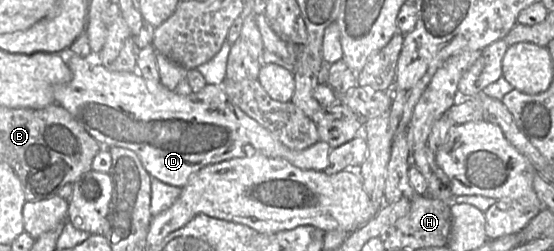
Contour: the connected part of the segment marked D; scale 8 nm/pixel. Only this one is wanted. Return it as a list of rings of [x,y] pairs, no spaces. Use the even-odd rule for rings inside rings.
[[[70,51],[70,57],[67,59],[67,66],[72,73],[72,79],[70,82],[57,85],[54,88],[54,99],[55,103],[64,107],[82,126],[83,128],[96,140],[102,147],[123,147],[135,152],[141,160],[141,163],[145,170],[149,173],[151,177],[160,180],[163,183],[169,184],[171,186],[183,188],[189,180],[189,177],[200,170],[201,168],[217,164],[223,161],[235,159],[235,158],[246,158],[251,157],[256,153],[261,153],[265,156],[271,158],[282,158],[290,162],[297,168],[302,170],[315,170],[315,171],[325,171],[328,165],[328,158],[331,152],[331,147],[329,144],[318,141],[316,144],[303,149],[303,150],[292,150],[287,146],[283,145],[279,140],[277,140],[266,128],[261,126],[258,122],[247,116],[239,107],[234,105],[228,95],[226,94],[223,86],[219,85],[209,85],[207,84],[200,92],[182,96],[176,93],[176,91],[171,91],[163,86],[161,83],[147,83],[143,77],[138,73],[129,72],[114,72],[107,70],[99,62],[90,60],[90,56],[86,58],[81,58],[80,56],[72,53]]]

